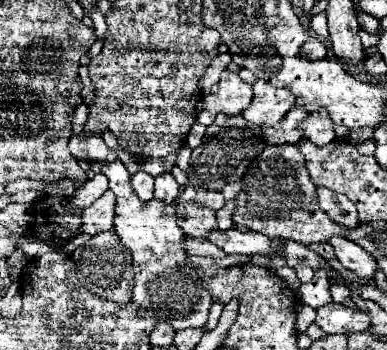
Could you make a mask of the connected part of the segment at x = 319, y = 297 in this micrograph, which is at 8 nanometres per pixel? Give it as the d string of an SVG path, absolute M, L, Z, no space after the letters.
M322 268L315 273L311 282L301 284L297 292L301 301L314 309L333 301L327 274Z

